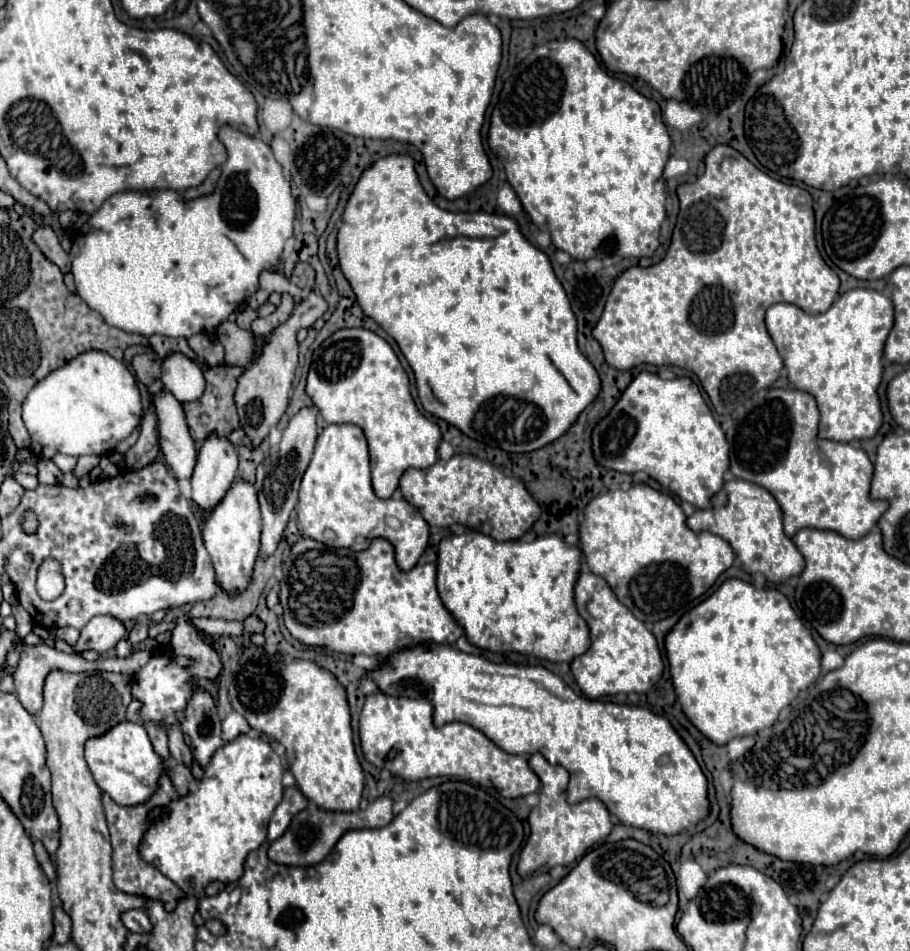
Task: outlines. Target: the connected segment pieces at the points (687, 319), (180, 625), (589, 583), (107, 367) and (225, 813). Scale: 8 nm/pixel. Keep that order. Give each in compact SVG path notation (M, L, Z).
M715 145L707 155L705 155L705 173L697 177L697 181L693 183L683 183L677 187L677 197L679 197L679 215L677 215L677 223L673 229L673 237L671 237L671 245L667 249L665 259L661 259L659 263L651 265L651 267L629 267L627 271L623 271L617 279L615 285L609 293L609 299L605 303L605 311L601 315L601 319L597 321L597 325L593 327L593 337L599 341L605 361L615 367L615 369L631 369L635 365L641 363L651 363L651 365L677 365L683 369L693 371L705 393L709 395L715 411L719 415L727 415L735 409L737 403L741 403L745 397L769 387L777 377L779 371L783 367L783 361L767 333L767 327L763 323L763 315L765 311L775 305L775 303L791 303L801 307L805 313L823 313L831 307L833 299L837 297L839 291L839 277L837 273L823 261L823 257L817 251L815 245L815 217L813 217L813 207L811 207L811 197L807 203L799 203L797 197L805 195L803 189L799 189L797 185L783 183L777 181L769 175L765 175L763 171L759 171L749 159L745 159L739 151L735 151L729 145Z
M185 619L177 621L171 631L170 647L175 656L193 659L193 664L187 668L193 677L215 683L215 677L222 669L221 659L217 651L201 639L199 631L191 623L187 623Z
M581 571L575 583L575 605L589 625L591 647L571 661L571 673L589 699L615 693L645 693L663 673L663 659L653 633L613 595L599 575Z
M85 351L65 367L51 371L23 403L23 421L31 435L29 449L39 459L51 459L55 453L109 455L141 423L141 415L141 395L133 373L105 351Z
M241 735L215 751L209 765L205 767L203 775L203 789L197 793L189 793L183 797L175 797L169 801L169 807L153 807L149 817L149 827L141 839L139 855L149 863L155 865L165 877L169 877L187 897L205 897L205 887L213 881L233 883L243 875L243 863L249 851L255 851L267 837L267 823L283 797L281 785L283 767L279 755L271 749L267 741L261 737Z

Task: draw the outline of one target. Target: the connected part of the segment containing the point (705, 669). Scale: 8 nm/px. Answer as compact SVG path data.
M727 579L711 597L695 605L665 635L665 653L677 701L685 717L715 745L729 739L755 735L771 727L777 715L801 689L807 689L819 677L819 647L809 629L791 609L787 597L773 588L758 588L741 579Z

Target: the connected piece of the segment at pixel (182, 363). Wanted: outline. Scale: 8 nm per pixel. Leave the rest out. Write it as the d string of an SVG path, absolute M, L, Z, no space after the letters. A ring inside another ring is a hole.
M181 351L161 359L161 383L181 403L199 399L205 389L205 377L197 361L189 359Z

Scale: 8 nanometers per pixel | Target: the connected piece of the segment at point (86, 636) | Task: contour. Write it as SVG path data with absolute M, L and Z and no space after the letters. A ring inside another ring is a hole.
M97 615L81 629L81 637L75 643L75 649L95 649L103 655L113 649L123 637L125 625L119 619L113 619L111 615Z

